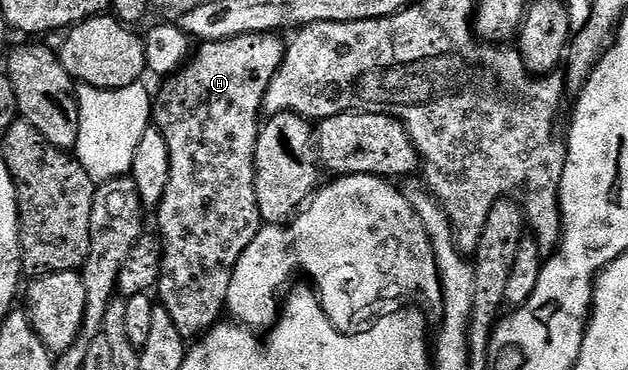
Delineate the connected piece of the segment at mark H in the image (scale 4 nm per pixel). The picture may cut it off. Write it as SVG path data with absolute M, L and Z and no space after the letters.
M274 32L202 42L177 73L162 81L161 91L156 91L151 102L152 125L163 132L171 148L171 180L167 180L167 192L155 207L161 240L161 275L155 294L160 309L171 316L179 336L187 340L200 339L222 321L235 264L263 225L255 196L255 148L263 125L267 88L285 59L287 42L281 37Z

